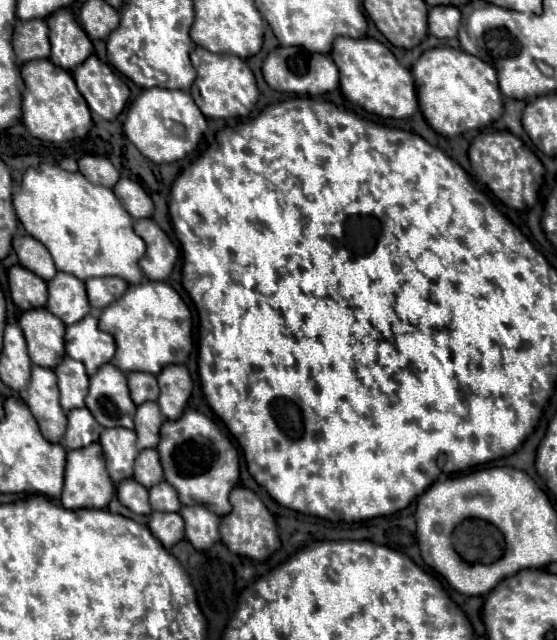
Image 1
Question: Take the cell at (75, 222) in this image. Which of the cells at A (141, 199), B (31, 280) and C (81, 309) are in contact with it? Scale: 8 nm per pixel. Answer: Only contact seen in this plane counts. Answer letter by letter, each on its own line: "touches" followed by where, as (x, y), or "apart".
A: touches (121, 204)
B: apart
C: touches (72, 274)

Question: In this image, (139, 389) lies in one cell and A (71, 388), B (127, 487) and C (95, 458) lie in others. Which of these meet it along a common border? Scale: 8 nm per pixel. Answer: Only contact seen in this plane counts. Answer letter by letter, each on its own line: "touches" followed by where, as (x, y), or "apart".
A: apart
B: apart
C: apart

